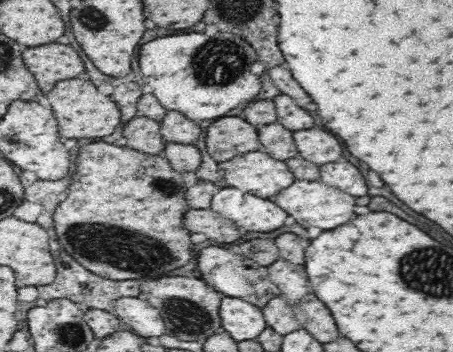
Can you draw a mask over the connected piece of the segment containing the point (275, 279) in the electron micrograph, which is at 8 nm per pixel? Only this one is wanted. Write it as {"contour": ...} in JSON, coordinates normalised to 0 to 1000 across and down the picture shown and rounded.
{"contour":[[[618,733],[592,759],[592,778],[618,835],[634,844],[645,866],[669,844],[669,832],[687,832],[669,753],[642,753],[638,741]]]}

